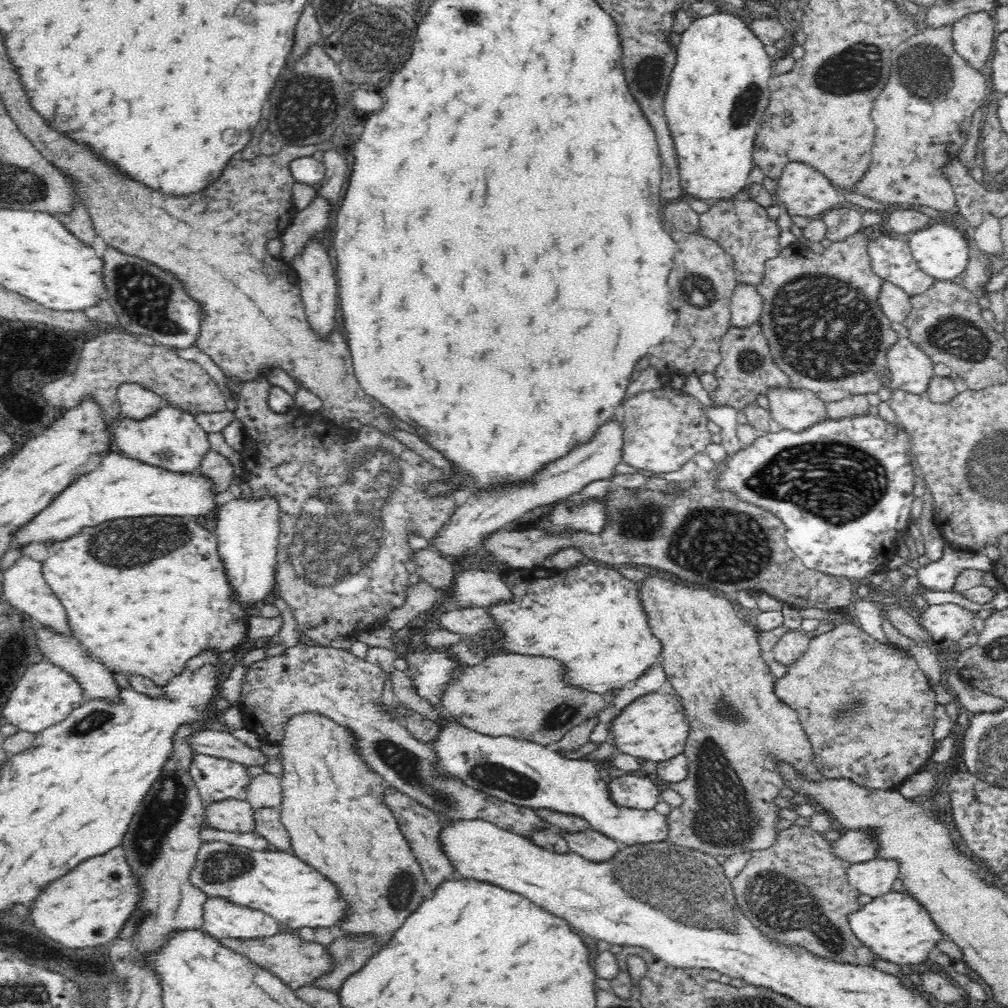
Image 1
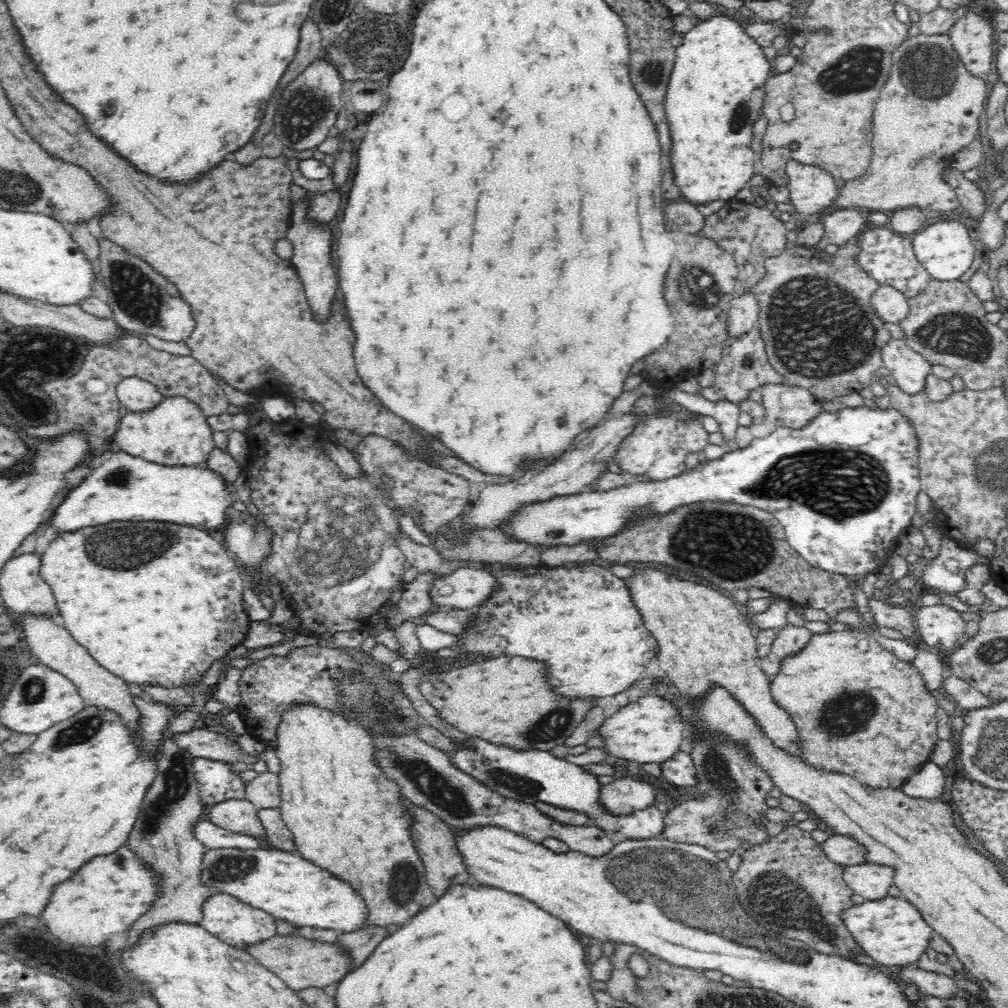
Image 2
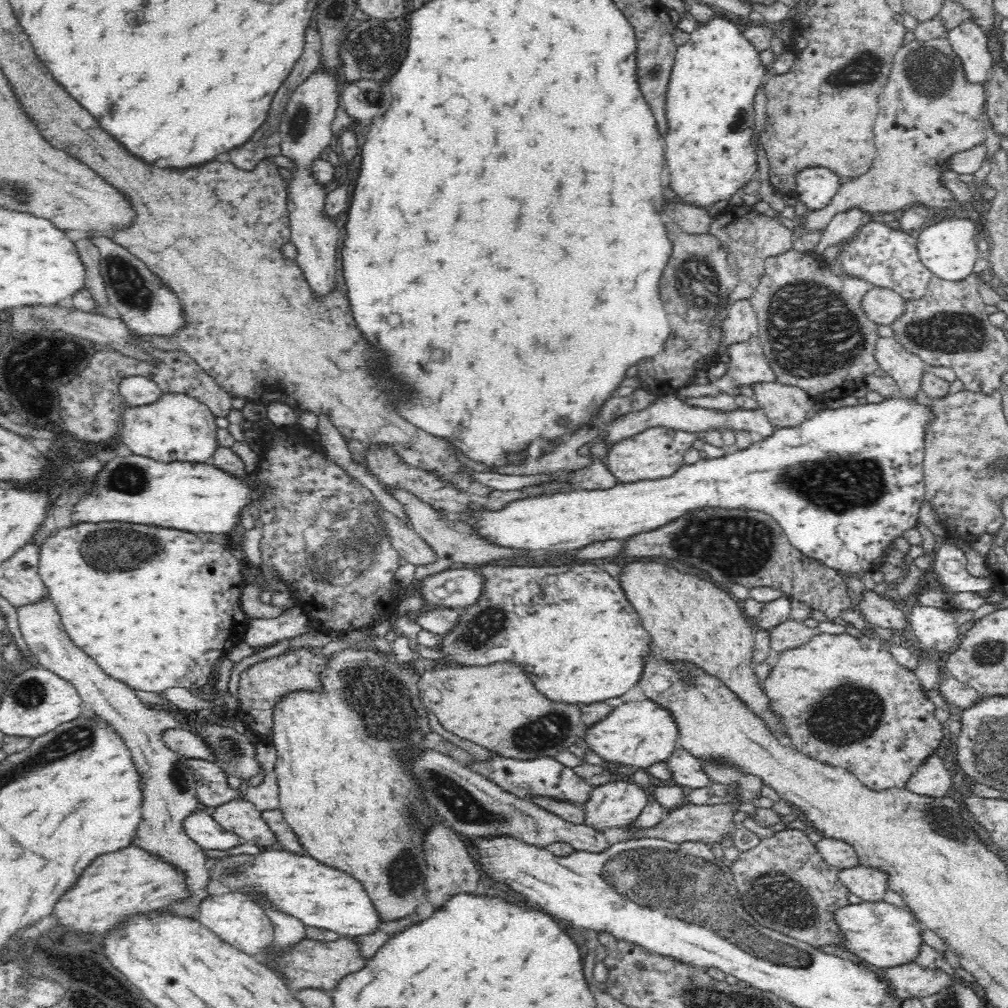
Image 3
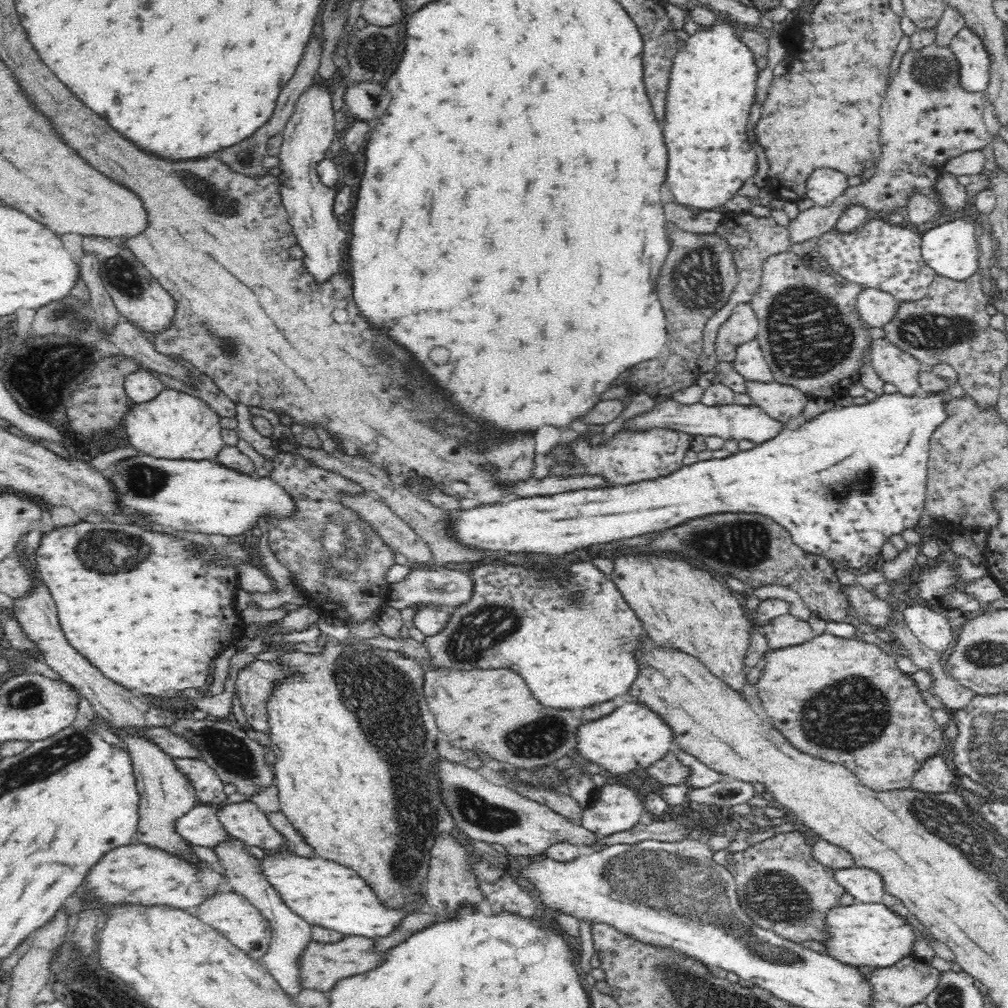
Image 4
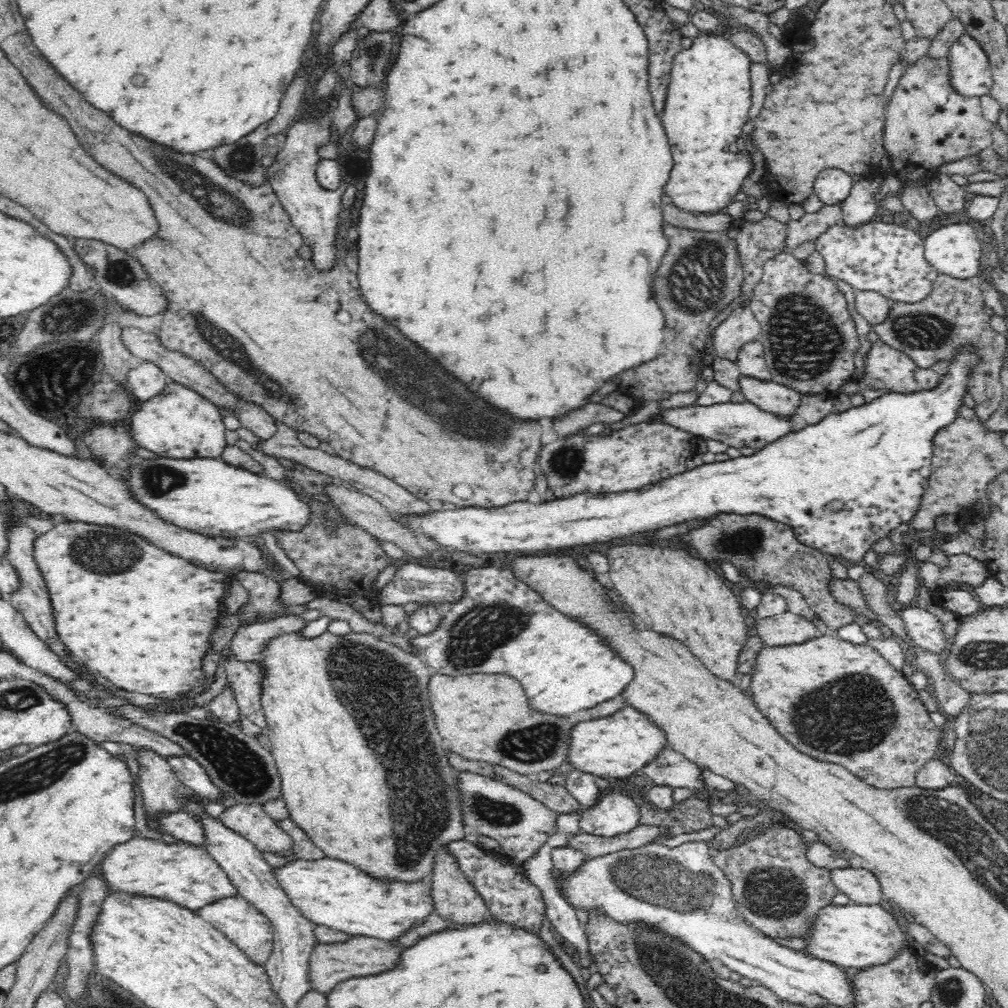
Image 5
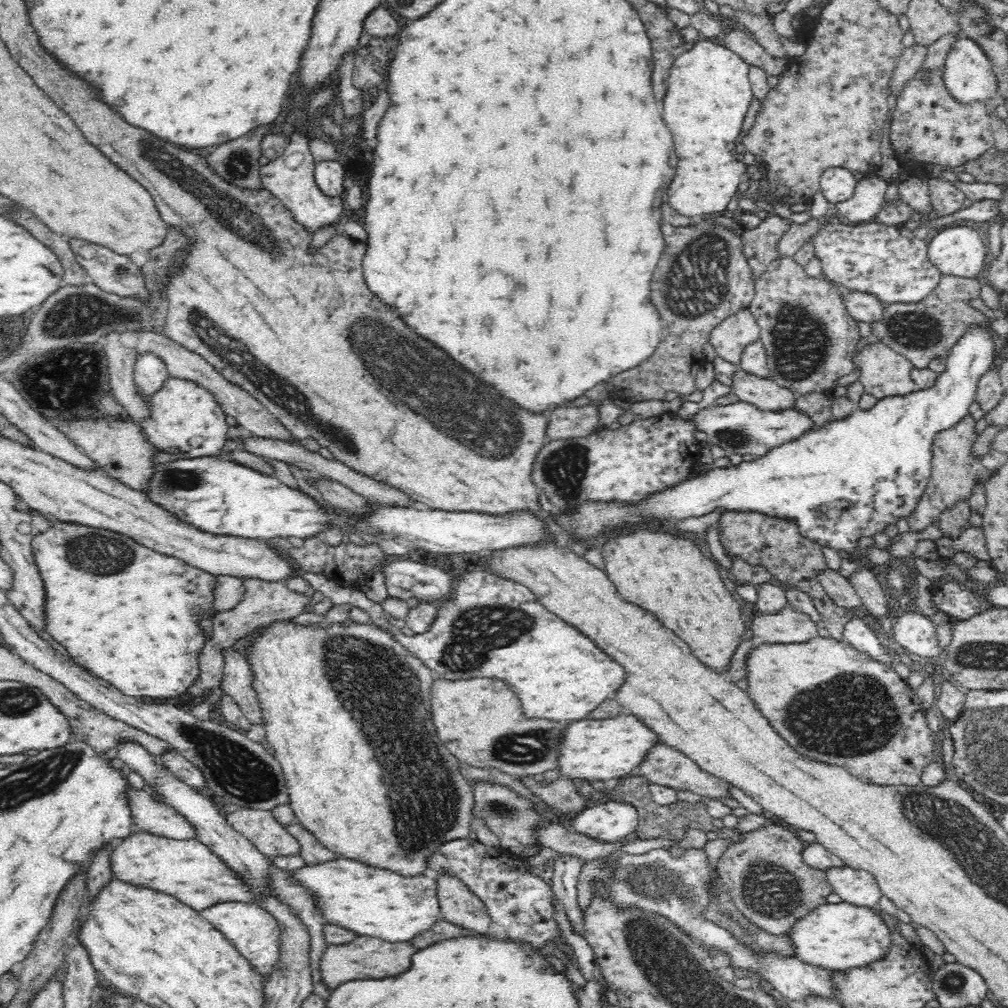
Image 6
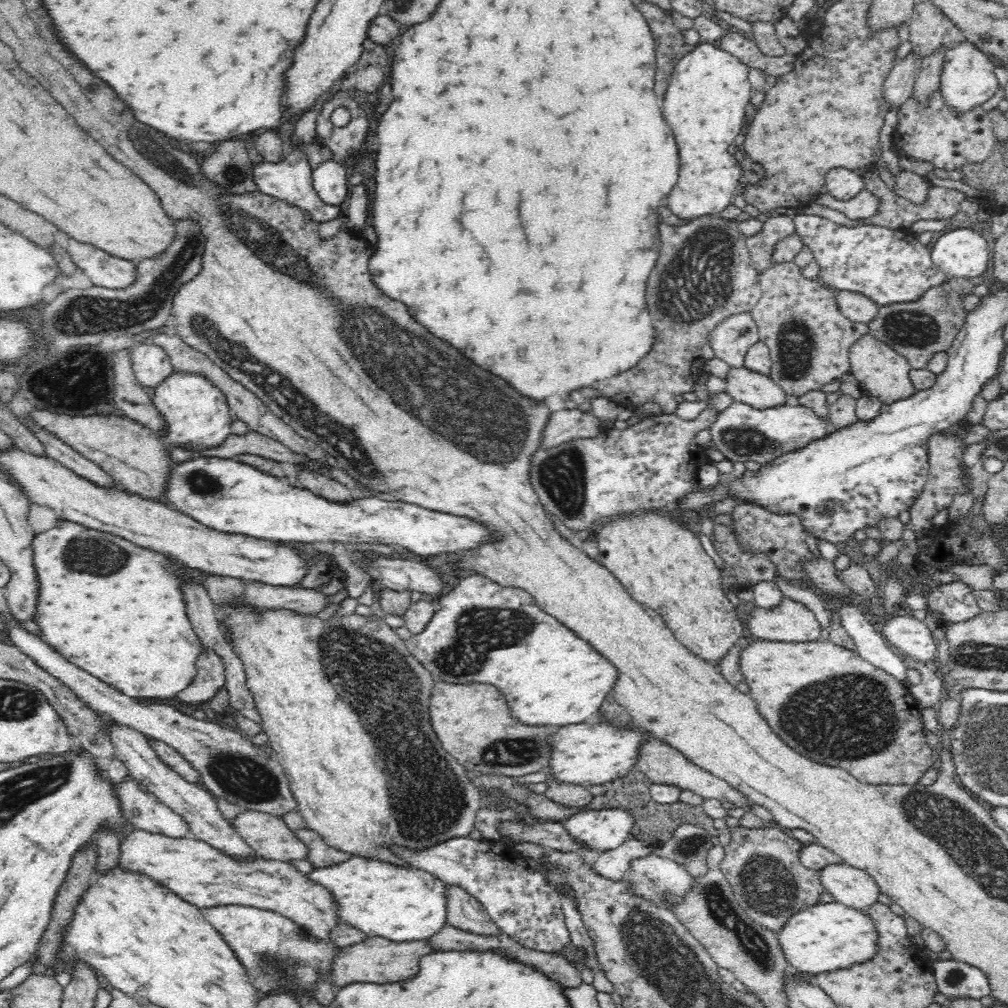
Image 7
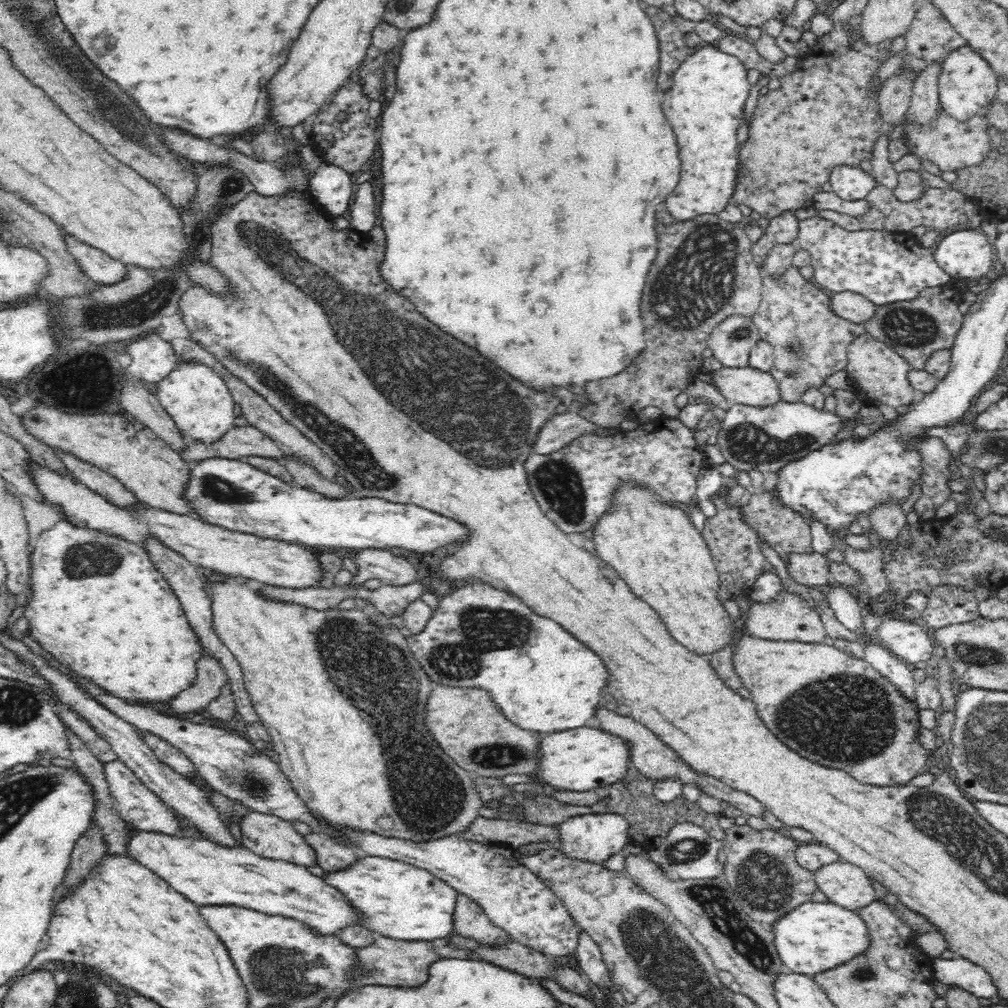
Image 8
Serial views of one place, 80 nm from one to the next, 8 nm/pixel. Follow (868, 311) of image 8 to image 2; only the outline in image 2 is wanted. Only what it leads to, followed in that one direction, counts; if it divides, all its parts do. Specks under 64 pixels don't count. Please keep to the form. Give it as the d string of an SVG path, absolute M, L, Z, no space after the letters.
M880 284L878 290L873 293L870 303L885 322L898 324L909 313L906 295L889 284Z

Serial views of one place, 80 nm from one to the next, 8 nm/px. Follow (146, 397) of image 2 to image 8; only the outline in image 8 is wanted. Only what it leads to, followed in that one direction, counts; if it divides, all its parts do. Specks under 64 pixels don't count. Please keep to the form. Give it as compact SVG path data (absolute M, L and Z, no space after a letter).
M158 334L134 341L125 350L132 358L126 370L147 382L147 387L155 386L178 366L172 347Z

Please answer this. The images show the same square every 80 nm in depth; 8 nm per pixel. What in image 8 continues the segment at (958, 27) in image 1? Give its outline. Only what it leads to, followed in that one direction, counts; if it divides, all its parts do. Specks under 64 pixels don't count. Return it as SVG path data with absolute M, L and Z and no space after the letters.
M969 45L956 48L943 61L938 80L939 102L953 118L966 120L984 111L986 104L996 100L999 76L990 63L977 54Z

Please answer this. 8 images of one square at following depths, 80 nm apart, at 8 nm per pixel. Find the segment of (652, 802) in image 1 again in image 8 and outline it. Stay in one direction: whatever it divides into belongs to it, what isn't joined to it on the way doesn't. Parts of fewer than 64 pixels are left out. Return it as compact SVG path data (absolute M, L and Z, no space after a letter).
M621 813L586 814L573 816L561 822L560 842L558 848L570 856L586 859L594 863L606 862L628 843L629 819Z

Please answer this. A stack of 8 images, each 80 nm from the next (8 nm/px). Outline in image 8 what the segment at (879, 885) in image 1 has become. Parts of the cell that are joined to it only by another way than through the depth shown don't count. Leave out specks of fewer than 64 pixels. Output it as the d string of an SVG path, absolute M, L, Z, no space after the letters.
M834 862L814 871L814 879L830 902L858 911L874 898L874 886L868 875L855 864Z

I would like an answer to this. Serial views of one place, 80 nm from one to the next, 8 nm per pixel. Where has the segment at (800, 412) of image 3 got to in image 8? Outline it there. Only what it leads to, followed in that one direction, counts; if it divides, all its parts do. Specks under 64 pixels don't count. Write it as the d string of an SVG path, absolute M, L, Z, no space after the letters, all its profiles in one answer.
M740 367L712 372L716 388L732 403L764 408L782 401L779 384L771 373Z

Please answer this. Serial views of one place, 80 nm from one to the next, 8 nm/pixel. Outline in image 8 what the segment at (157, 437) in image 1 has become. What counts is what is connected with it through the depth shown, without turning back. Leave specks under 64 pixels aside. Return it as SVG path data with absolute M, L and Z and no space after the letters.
M179 365L166 378L152 387L153 398L158 399L170 415L180 436L188 441L214 444L235 427L234 401L225 382L212 369L202 365Z

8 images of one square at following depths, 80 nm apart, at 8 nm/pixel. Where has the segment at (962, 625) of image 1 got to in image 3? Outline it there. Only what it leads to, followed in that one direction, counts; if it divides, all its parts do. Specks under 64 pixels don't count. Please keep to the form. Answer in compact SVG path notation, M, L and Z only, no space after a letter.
M919 605L910 609L907 616L913 634L934 654L946 652L963 635L964 628L956 623L952 611L945 608Z

